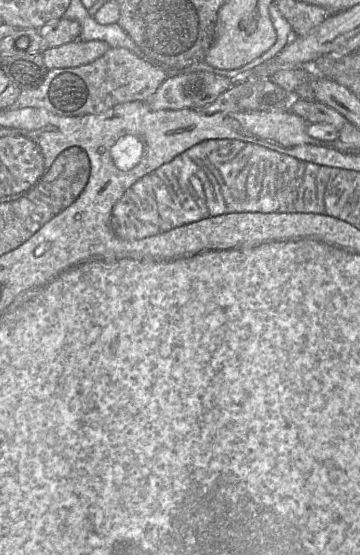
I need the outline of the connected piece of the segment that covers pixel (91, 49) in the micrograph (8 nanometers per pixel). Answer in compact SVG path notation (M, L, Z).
M78 39L61 46L48 48L43 55L48 70L71 68L95 61L104 55L109 48L110 45L105 41L92 40L85 42Z

